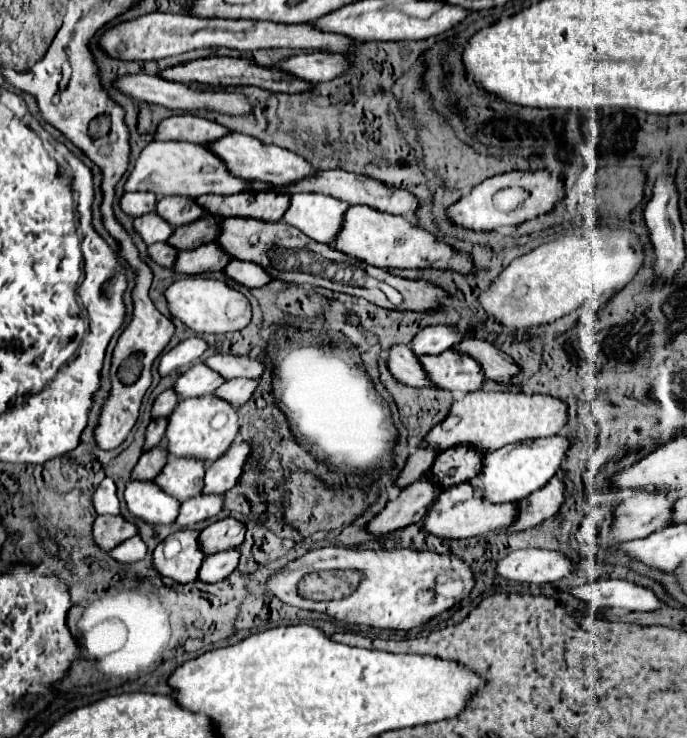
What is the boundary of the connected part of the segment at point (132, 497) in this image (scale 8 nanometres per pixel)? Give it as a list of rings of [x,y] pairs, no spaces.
[[[131,480],[125,490],[127,508],[133,516],[151,524],[171,524],[179,516],[181,502],[155,484],[155,480]]]

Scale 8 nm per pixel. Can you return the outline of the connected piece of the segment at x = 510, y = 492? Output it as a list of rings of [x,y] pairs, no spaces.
[[[549,436],[549,438],[535,438],[507,444],[491,454],[485,454],[483,470],[477,478],[471,480],[473,486],[479,486],[481,494],[489,502],[517,502],[533,494],[535,490],[543,488],[549,478],[559,470],[565,460],[565,452],[569,450],[571,440],[565,436]]]

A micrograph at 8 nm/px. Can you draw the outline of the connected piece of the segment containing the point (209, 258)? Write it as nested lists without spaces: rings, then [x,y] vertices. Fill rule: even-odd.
[[[215,242],[203,244],[195,250],[183,250],[179,254],[179,262],[175,264],[177,272],[183,274],[203,274],[203,272],[215,272],[223,270],[233,258]]]

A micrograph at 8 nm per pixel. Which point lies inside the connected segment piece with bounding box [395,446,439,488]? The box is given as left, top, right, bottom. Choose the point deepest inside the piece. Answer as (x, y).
(419, 463)

